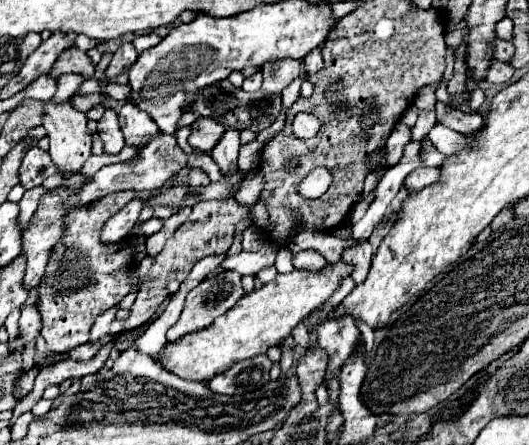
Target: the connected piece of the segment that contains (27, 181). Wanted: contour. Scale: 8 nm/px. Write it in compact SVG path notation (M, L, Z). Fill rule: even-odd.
M30 147L28 153L24 155L22 159L22 165L20 165L20 183L22 187L30 189L30 187L36 187L40 185L46 177L54 175L58 169L54 165L54 161L50 159L50 153L42 151L40 147Z

